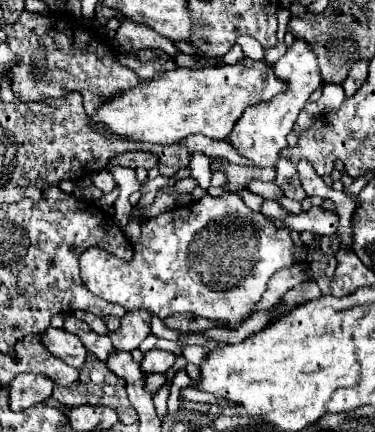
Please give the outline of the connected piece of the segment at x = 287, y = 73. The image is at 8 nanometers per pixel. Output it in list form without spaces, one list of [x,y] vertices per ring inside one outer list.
[[[294,40],[294,44],[288,48],[288,52],[274,64],[274,72],[282,80],[288,80],[288,84],[290,84],[288,92],[284,96],[276,96],[276,100],[268,100],[264,104],[256,104],[256,106],[248,108],[244,112],[244,116],[238,118],[238,122],[234,124],[234,128],[228,136],[228,142],[234,146],[234,150],[240,156],[244,156],[246,160],[250,160],[252,166],[258,166],[258,168],[276,166],[278,152],[288,146],[286,136],[292,132],[298,112],[308,102],[310,94],[322,84],[318,56],[306,40]]]

